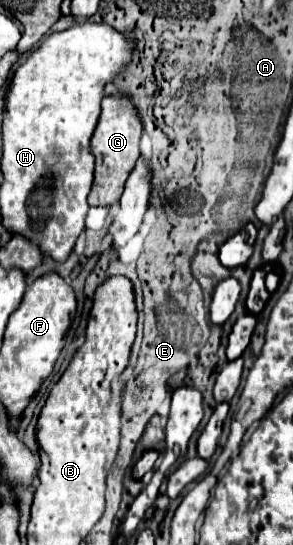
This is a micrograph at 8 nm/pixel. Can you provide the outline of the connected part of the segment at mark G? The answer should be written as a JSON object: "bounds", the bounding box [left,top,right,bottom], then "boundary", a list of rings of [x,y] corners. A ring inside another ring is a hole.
{"bounds":[89,95,143,207],"boundary":[[[107,95],[101,101],[101,117],[93,133],[93,153],[95,153],[95,179],[89,193],[91,207],[115,207],[129,173],[133,171],[139,159],[139,139],[143,125],[135,113],[135,105],[131,99],[123,99],[119,95]]]}

